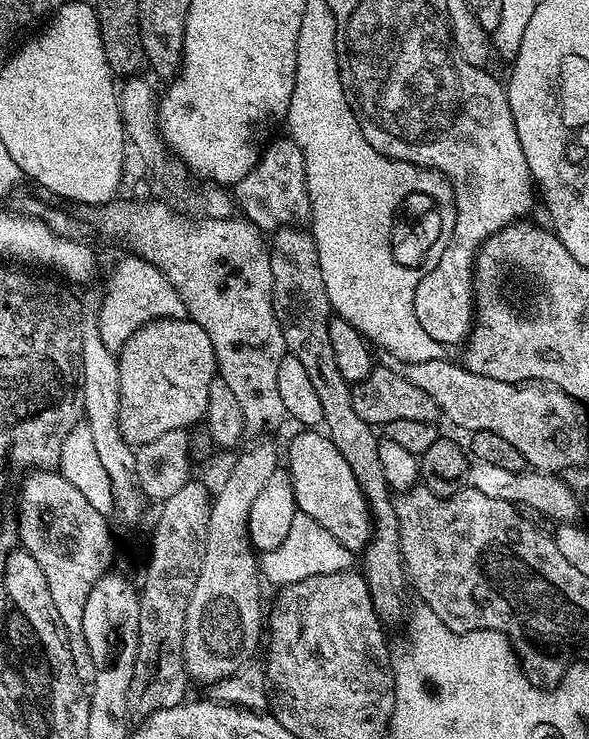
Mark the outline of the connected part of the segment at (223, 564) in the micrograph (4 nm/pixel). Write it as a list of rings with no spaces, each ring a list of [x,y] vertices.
[[[260,440],[257,444],[252,444],[244,453],[239,453],[234,462],[234,470],[230,470],[230,479],[222,486],[222,490],[218,490],[212,497],[212,509],[210,510],[210,526],[206,526],[206,554],[202,554],[202,570],[198,574],[198,582],[194,586],[194,594],[190,594],[188,605],[186,606],[186,622],[184,623],[184,669],[188,672],[189,681],[205,686],[216,684],[220,680],[224,680],[227,676],[232,676],[239,668],[245,667],[249,663],[248,660],[252,656],[252,651],[256,648],[256,643],[262,640],[262,612],[260,616],[260,584],[262,585],[262,577],[258,571],[258,556],[254,551],[248,538],[248,519],[250,518],[250,506],[254,506],[254,498],[258,498],[258,494],[262,490],[262,485],[266,483],[266,478],[270,478],[270,474],[278,470],[276,464],[276,448],[268,440]]]

